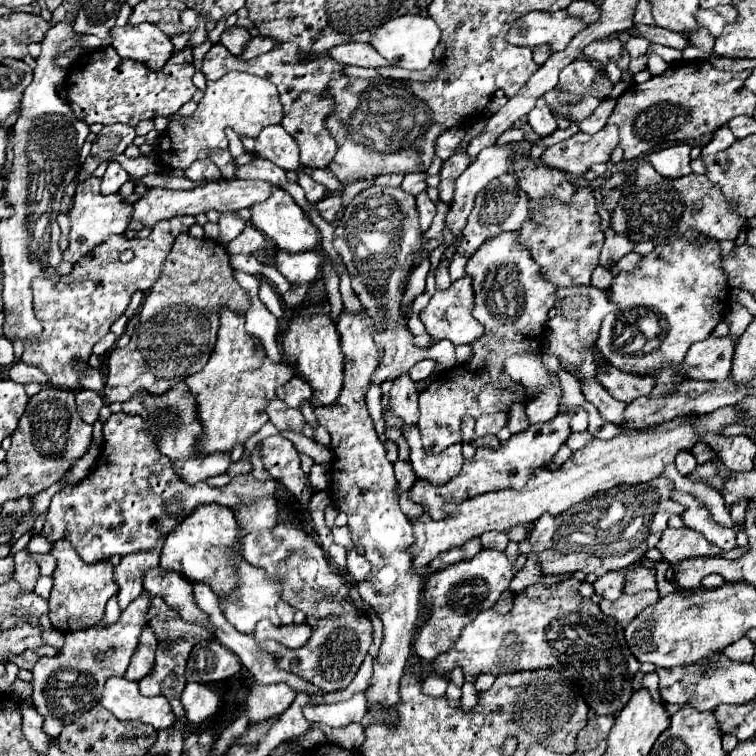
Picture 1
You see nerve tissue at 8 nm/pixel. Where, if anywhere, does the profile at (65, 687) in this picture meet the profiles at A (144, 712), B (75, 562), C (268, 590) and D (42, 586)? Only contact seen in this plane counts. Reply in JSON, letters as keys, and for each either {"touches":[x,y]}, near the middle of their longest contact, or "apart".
{"A":{"touches":[105,683]},"B":{"touches":[82,629]},"C":"apart","D":"apart"}

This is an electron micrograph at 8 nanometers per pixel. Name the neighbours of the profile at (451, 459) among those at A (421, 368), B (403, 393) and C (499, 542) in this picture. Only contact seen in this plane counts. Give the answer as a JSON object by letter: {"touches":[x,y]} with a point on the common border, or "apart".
{"A":"apart","B":{"touches":[401,417]},"C":"apart"}

